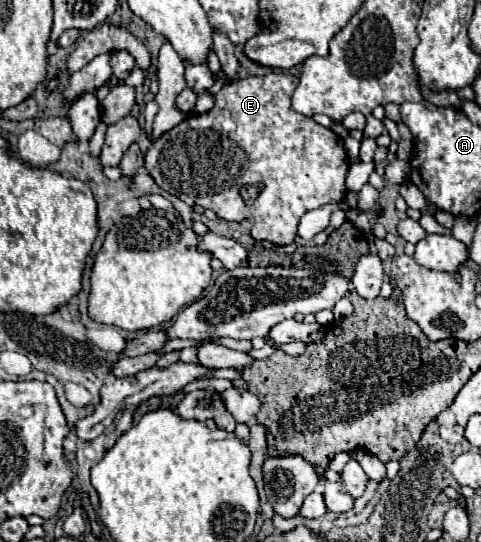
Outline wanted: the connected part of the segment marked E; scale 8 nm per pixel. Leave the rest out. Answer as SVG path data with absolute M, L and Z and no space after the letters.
M283 72L247 76L231 82L215 96L215 106L209 112L187 116L181 124L153 142L145 154L147 172L163 190L179 196L189 206L199 204L211 208L217 218L229 222L241 222L245 218L253 220L251 236L255 240L291 244L297 238L297 224L305 212L345 200L345 176L349 170L343 138L291 108L291 94L295 92L297 82L297 76Z

